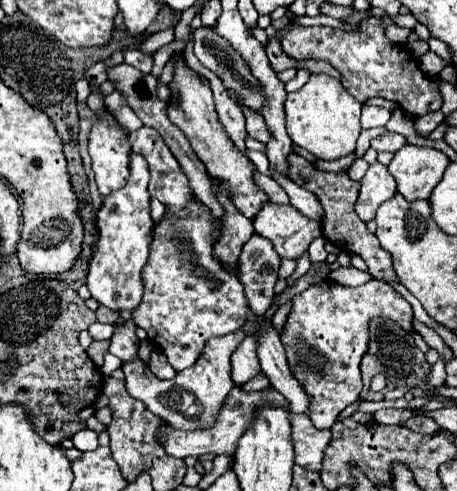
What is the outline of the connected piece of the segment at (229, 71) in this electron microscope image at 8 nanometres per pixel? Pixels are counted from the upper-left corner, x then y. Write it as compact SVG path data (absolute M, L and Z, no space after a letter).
M209 28L193 30L193 40L197 42L195 56L199 58L199 62L207 66L211 72L215 72L227 88L237 90L245 106L259 112L263 106L259 82L249 72L243 58L227 44L227 40L223 40Z

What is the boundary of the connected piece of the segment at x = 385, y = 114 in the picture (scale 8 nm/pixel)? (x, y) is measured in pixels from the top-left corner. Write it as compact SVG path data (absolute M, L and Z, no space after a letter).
M363 106L363 114L361 114L361 126L363 128L377 128L377 126L385 126L391 118L391 110L383 108L383 106Z

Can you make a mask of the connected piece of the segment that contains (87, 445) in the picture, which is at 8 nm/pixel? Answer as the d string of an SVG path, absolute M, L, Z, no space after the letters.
M83 428L79 430L75 436L73 436L73 444L77 450L81 452L89 452L89 450L95 450L99 446L97 442L97 432L89 430L89 428Z

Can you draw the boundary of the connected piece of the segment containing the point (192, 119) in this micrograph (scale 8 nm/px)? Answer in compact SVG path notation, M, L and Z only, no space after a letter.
M175 52L171 56L171 62L175 64L173 66L173 80L167 86L169 86L169 92L175 92L175 96L179 96L179 108L171 108L171 102L167 104L169 120L187 136L187 140L191 142L191 148L195 150L199 160L203 160L203 164L207 166L211 176L219 178L223 188L227 188L231 192L235 206L247 218L253 218L259 212L259 208L265 202L269 202L269 198L253 182L253 164L251 164L251 160L245 158L237 150L233 140L227 136L223 124L219 122L217 112L215 112L215 104L213 104L213 92L209 88L209 80L205 76L193 72L187 66L181 52Z

